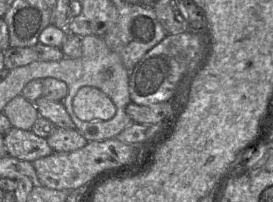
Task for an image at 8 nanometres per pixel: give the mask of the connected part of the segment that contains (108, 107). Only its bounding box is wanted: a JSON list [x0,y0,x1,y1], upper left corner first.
[72,87,116,121]

